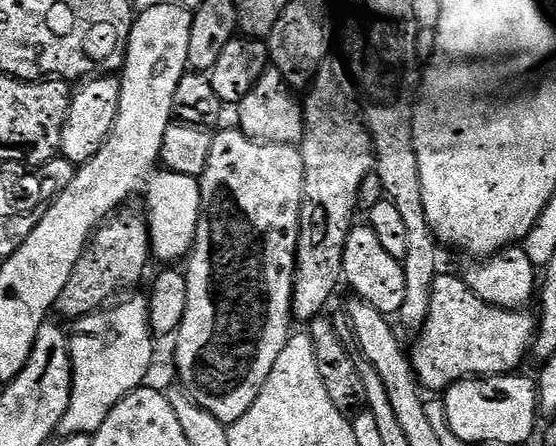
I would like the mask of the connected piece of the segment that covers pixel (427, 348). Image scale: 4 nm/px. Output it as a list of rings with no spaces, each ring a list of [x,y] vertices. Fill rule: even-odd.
[[[437,273],[432,289],[430,316],[426,324],[418,332],[420,338],[416,347],[410,350],[412,373],[417,383],[425,391],[437,390],[443,392],[464,378],[491,378],[498,374],[510,374],[521,369],[524,357],[529,357],[532,339],[536,337],[538,322],[524,310],[500,310],[496,306],[486,304],[468,290],[463,277],[452,274]]]

